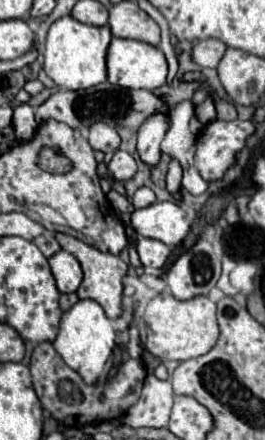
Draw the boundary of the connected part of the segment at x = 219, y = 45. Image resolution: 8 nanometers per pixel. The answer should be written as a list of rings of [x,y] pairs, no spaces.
[[[204,39],[204,41],[196,41],[198,45],[192,47],[192,61],[198,67],[216,67],[218,61],[222,59],[222,53],[226,51],[226,45],[218,39]]]

